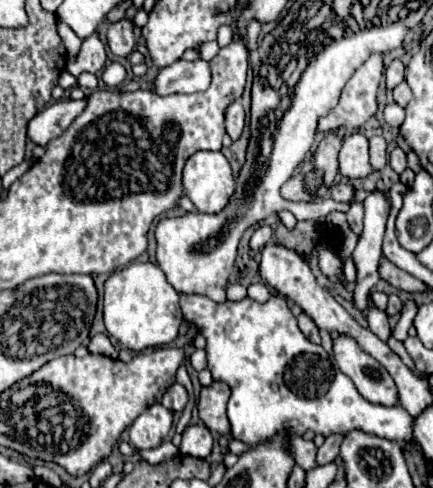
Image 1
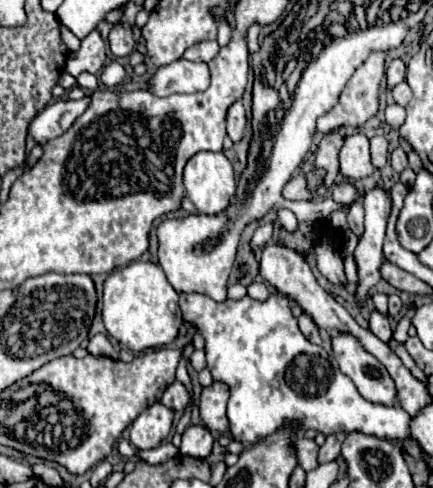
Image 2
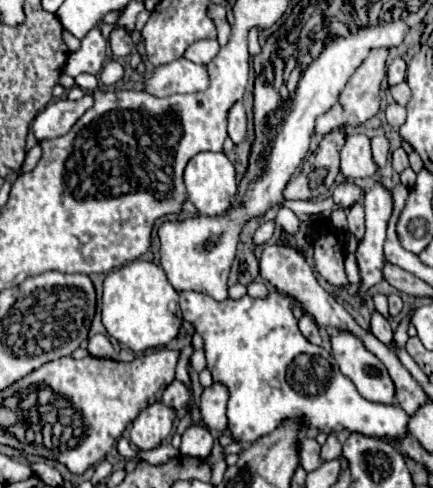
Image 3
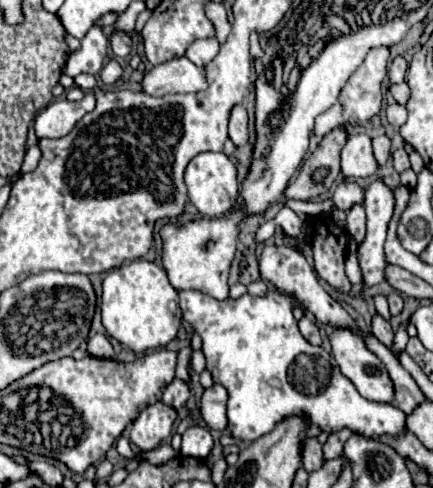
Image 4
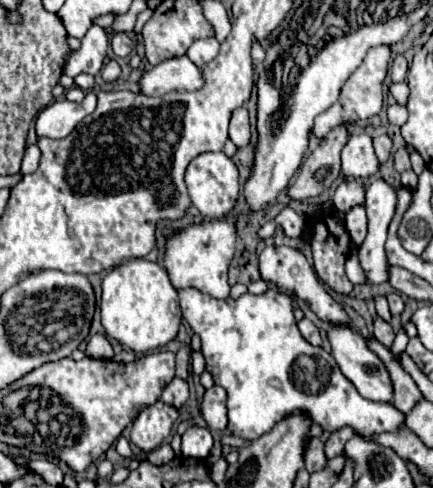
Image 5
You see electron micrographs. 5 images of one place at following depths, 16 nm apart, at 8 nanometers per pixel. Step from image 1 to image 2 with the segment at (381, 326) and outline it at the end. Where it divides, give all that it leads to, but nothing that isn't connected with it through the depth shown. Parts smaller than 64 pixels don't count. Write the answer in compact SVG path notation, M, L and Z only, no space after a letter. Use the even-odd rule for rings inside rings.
M374 310L370 314L370 332L380 338L384 344L388 344L392 340L392 328L388 324L388 318L384 314L380 314L378 310Z

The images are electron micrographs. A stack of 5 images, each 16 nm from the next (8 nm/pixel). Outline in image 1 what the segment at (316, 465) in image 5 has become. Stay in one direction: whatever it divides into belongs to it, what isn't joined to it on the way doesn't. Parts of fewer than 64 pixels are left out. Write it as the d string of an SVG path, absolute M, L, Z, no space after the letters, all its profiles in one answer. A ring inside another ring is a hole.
M296 436L290 440L290 450L292 450L292 456L296 458L296 464L302 466L306 472L308 470L314 470L316 468L316 444L312 440L304 440L302 436Z

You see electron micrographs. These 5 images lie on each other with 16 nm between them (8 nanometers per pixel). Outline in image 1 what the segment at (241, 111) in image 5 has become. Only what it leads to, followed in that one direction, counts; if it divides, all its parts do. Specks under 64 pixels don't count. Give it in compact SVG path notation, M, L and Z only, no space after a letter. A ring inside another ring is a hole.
M232 102L226 110L226 132L232 140L240 140L242 132L246 126L246 116L244 116L244 108L240 102Z

